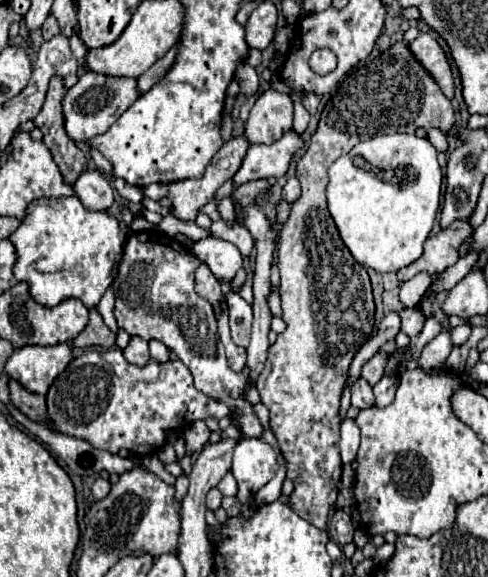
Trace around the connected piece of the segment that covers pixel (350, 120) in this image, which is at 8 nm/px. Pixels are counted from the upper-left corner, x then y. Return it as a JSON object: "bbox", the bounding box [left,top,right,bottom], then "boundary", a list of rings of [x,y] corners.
{"bbox":[256,42,454,530],"boundary":[[[396,42],[390,50],[386,50],[380,58],[366,62],[356,68],[356,82],[342,82],[332,96],[332,106],[324,106],[316,132],[310,138],[310,144],[304,156],[296,164],[296,178],[302,186],[302,196],[292,202],[290,216],[282,222],[276,256],[280,270],[280,300],[282,300],[282,320],[286,322],[286,330],[278,334],[276,342],[270,344],[266,368],[260,374],[256,388],[262,396],[264,406],[270,410],[270,428],[278,438],[280,450],[286,458],[286,476],[294,482],[294,492],[288,496],[290,508],[314,524],[320,530],[326,530],[326,522],[332,510],[332,504],[338,496],[340,486],[340,394],[348,380],[348,368],[354,354],[362,348],[362,344],[370,338],[374,330],[374,296],[368,272],[362,264],[354,260],[346,244],[342,242],[332,216],[328,216],[326,204],[326,184],[328,184],[328,168],[340,158],[348,154],[358,142],[372,138],[376,134],[394,134],[406,132],[412,134],[416,126],[422,128],[440,128],[444,134],[454,126],[454,108],[450,100],[442,94],[438,84],[430,78],[430,74],[418,64],[412,56],[410,48],[404,42]]]}

